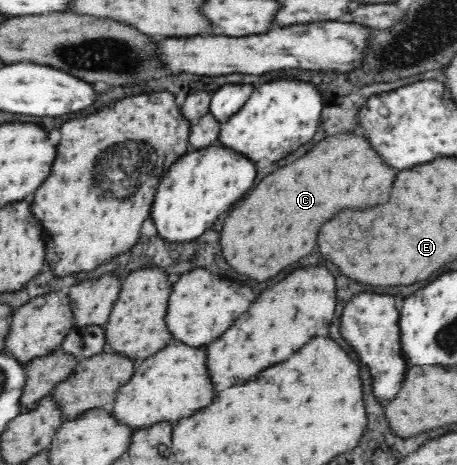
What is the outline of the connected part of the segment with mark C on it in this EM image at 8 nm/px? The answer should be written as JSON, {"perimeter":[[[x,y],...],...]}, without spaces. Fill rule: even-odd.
{"perimeter":[[[343,133],[343,135],[331,135],[319,141],[311,153],[305,153],[301,159],[273,171],[267,175],[261,183],[257,183],[255,189],[251,189],[245,199],[241,199],[229,217],[225,219],[225,227],[221,231],[221,247],[227,263],[241,275],[247,275],[257,281],[265,281],[269,277],[275,277],[279,271],[285,267],[297,263],[305,255],[313,253],[317,245],[317,233],[319,227],[329,221],[333,215],[337,215],[339,209],[357,209],[357,207],[367,207],[375,203],[383,203],[389,199],[393,181],[395,181],[397,171],[389,167],[377,153],[371,153],[367,147],[367,139],[361,135],[353,133]],[[267,229],[277,229],[277,239],[263,239],[271,237]]]}

